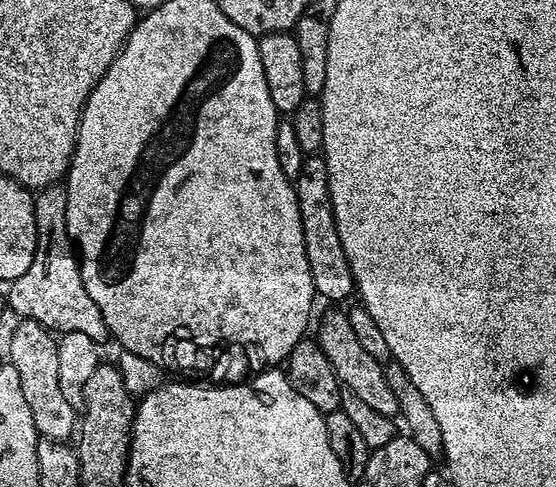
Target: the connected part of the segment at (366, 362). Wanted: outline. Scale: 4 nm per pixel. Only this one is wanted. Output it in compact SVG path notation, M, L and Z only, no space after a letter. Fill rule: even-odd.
M343 310L326 312L320 323L320 332L315 332L314 338L322 353L326 353L326 361L330 361L334 373L347 390L362 397L362 401L366 401L366 405L371 405L373 409L378 409L378 413L399 416L400 402L398 397L394 397L394 389L390 389L388 384L385 364L374 361L374 357L370 357L370 353L366 353L366 349L358 345L358 337L354 337L354 329Z

